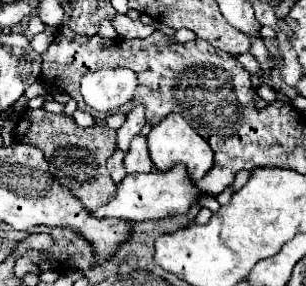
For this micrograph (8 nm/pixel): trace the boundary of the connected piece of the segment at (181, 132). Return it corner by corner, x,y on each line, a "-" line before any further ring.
169,114
165,120
161,120
153,130
149,132
149,154
157,170
169,170
177,162
183,162
187,166
187,172
193,182
203,178
211,168
213,168
213,150
207,146
207,142
179,116
179,114

